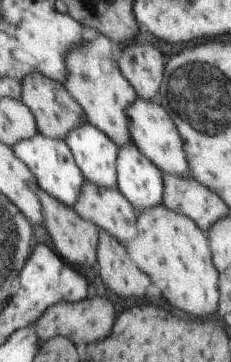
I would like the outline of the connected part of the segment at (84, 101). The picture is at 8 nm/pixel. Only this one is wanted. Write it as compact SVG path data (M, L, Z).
M84 29L84 41L69 51L67 55L68 77L63 81L69 95L77 101L87 116L87 121L95 124L116 144L116 147L127 146L131 142L131 128L127 109L136 99L136 91L125 79L119 65L111 59L109 38L99 31Z

